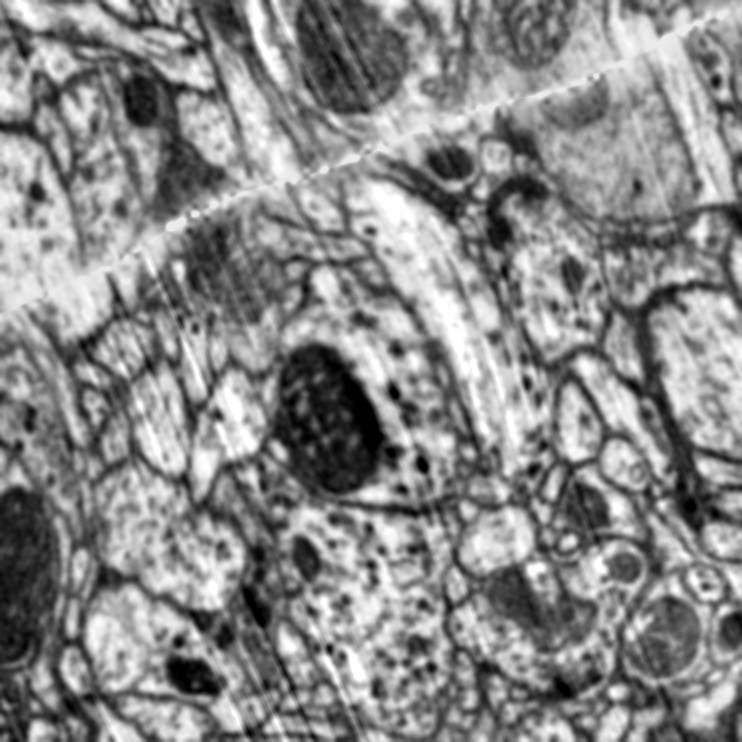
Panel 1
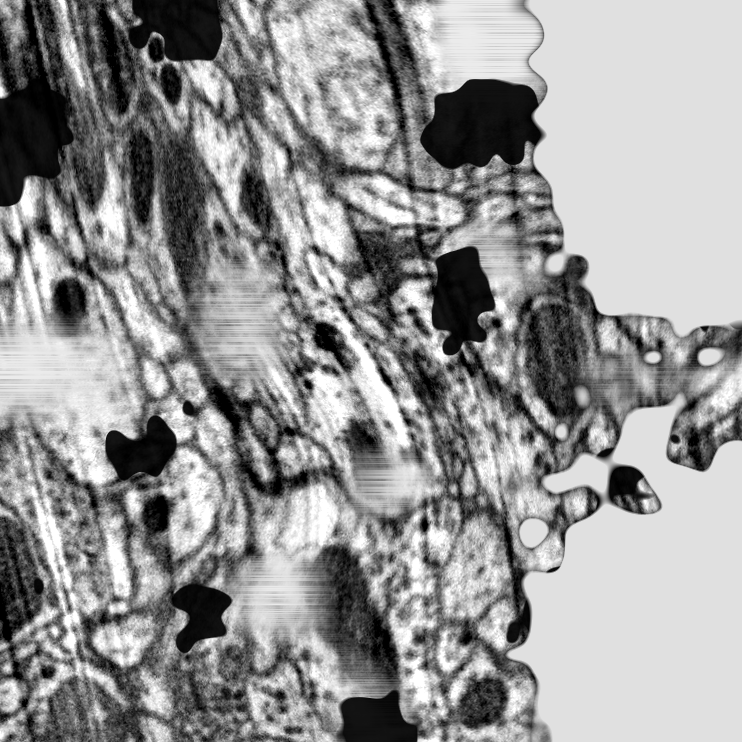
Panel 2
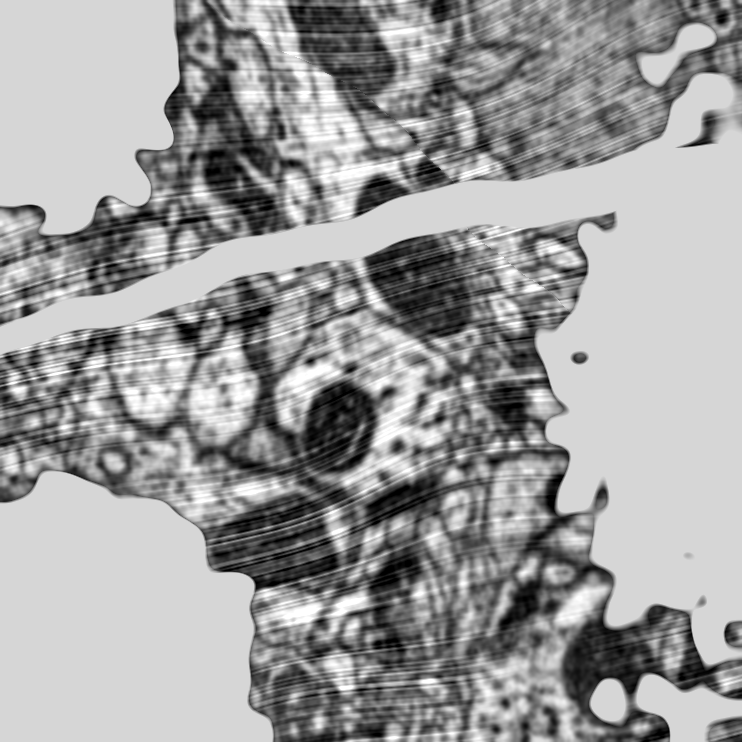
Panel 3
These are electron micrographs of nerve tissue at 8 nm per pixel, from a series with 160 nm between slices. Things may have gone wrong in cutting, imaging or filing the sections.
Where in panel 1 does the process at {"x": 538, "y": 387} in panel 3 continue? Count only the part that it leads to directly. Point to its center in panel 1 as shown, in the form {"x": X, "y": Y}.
{"x": 580, "y": 432}

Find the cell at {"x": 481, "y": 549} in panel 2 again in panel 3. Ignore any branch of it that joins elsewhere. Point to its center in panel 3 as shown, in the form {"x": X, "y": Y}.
{"x": 528, "y": 492}

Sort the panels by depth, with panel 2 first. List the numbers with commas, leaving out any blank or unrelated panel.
2, 1, 3

